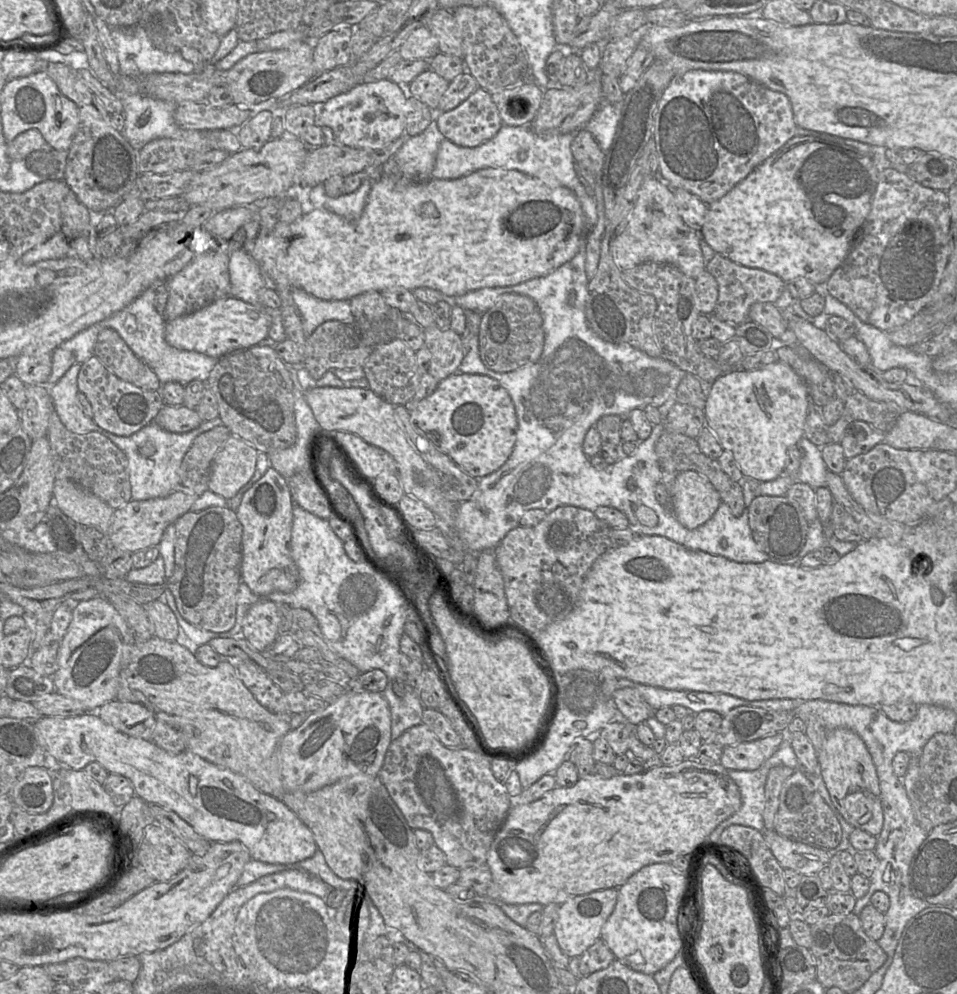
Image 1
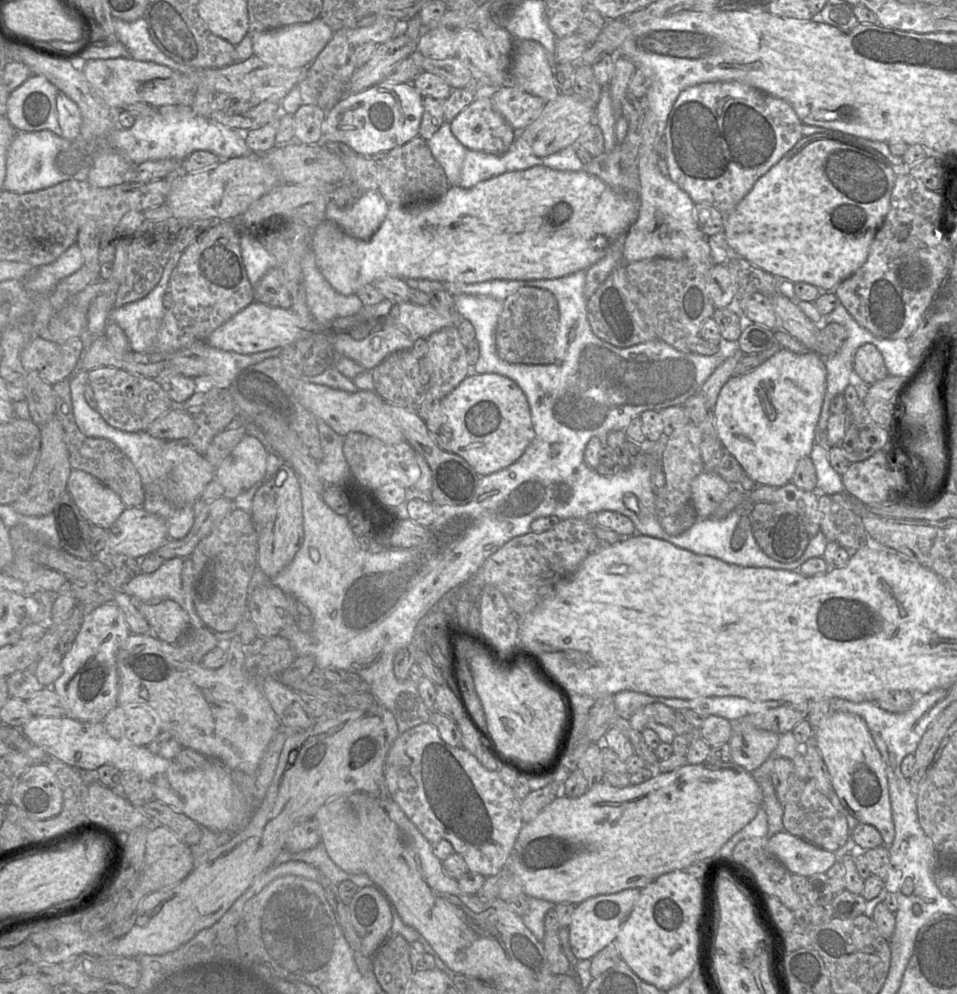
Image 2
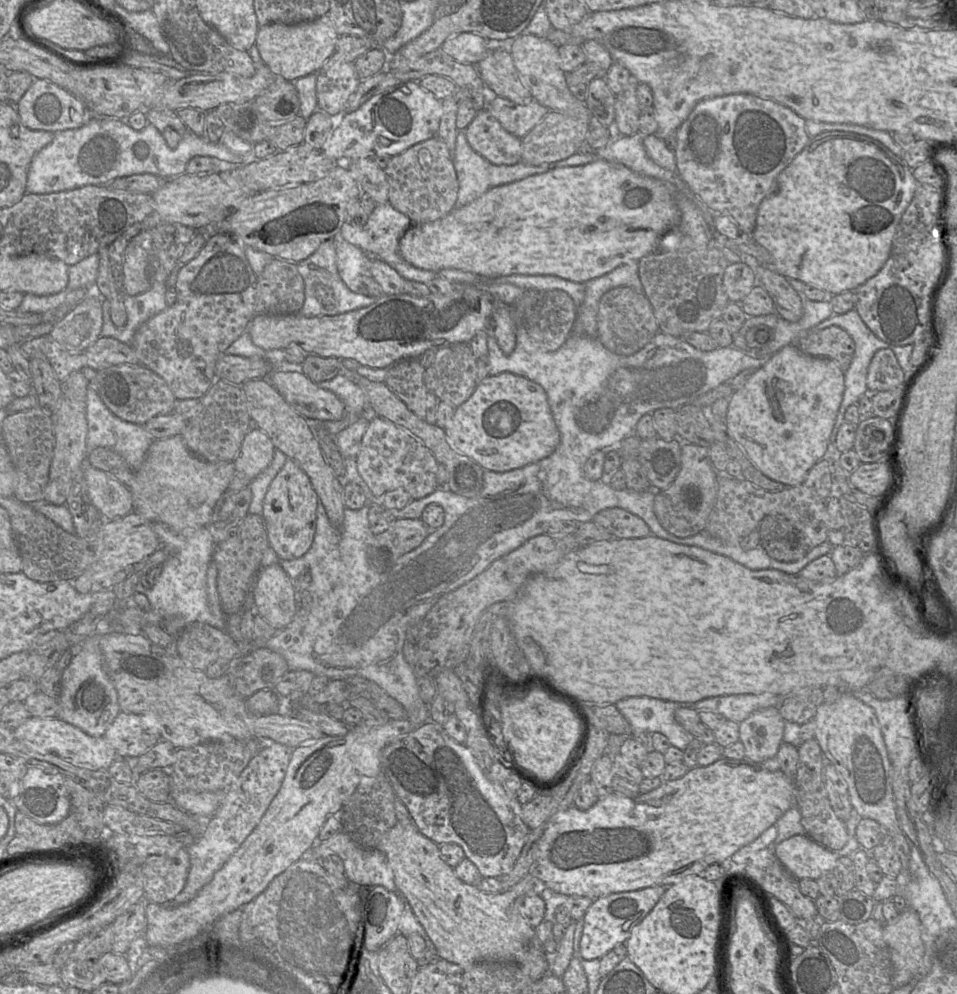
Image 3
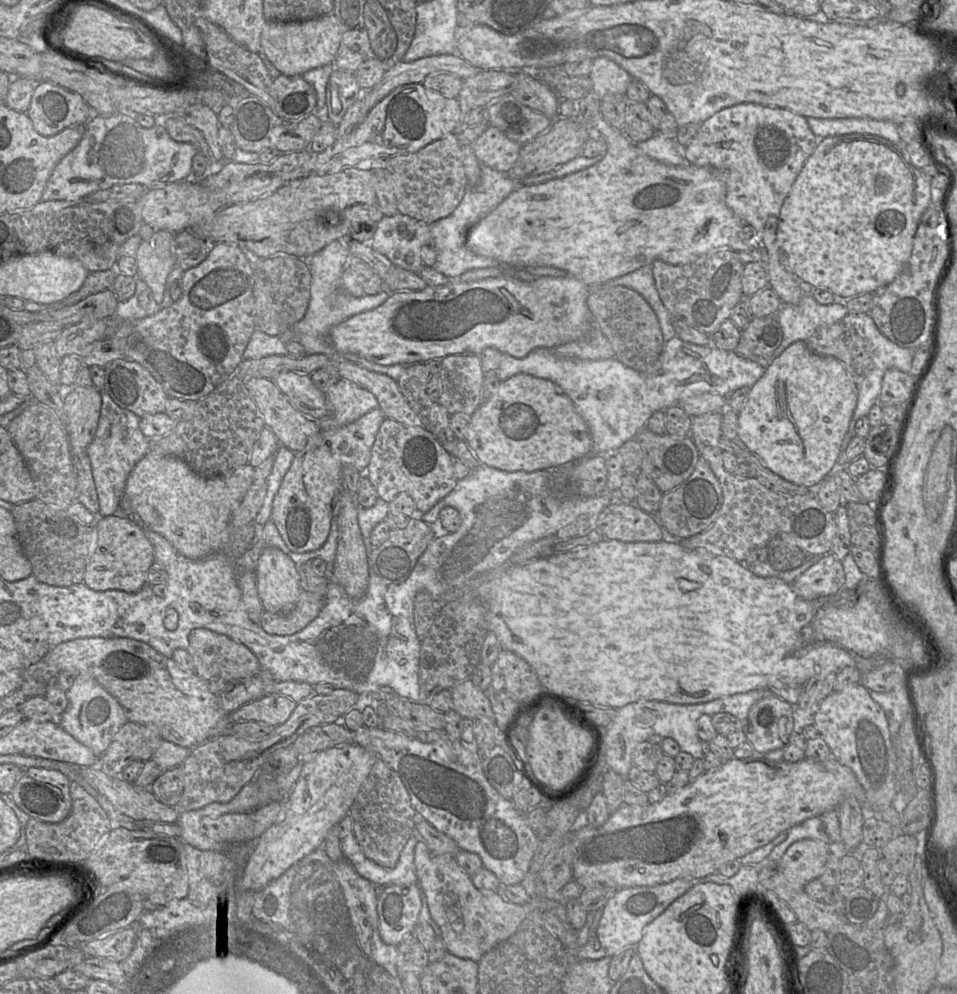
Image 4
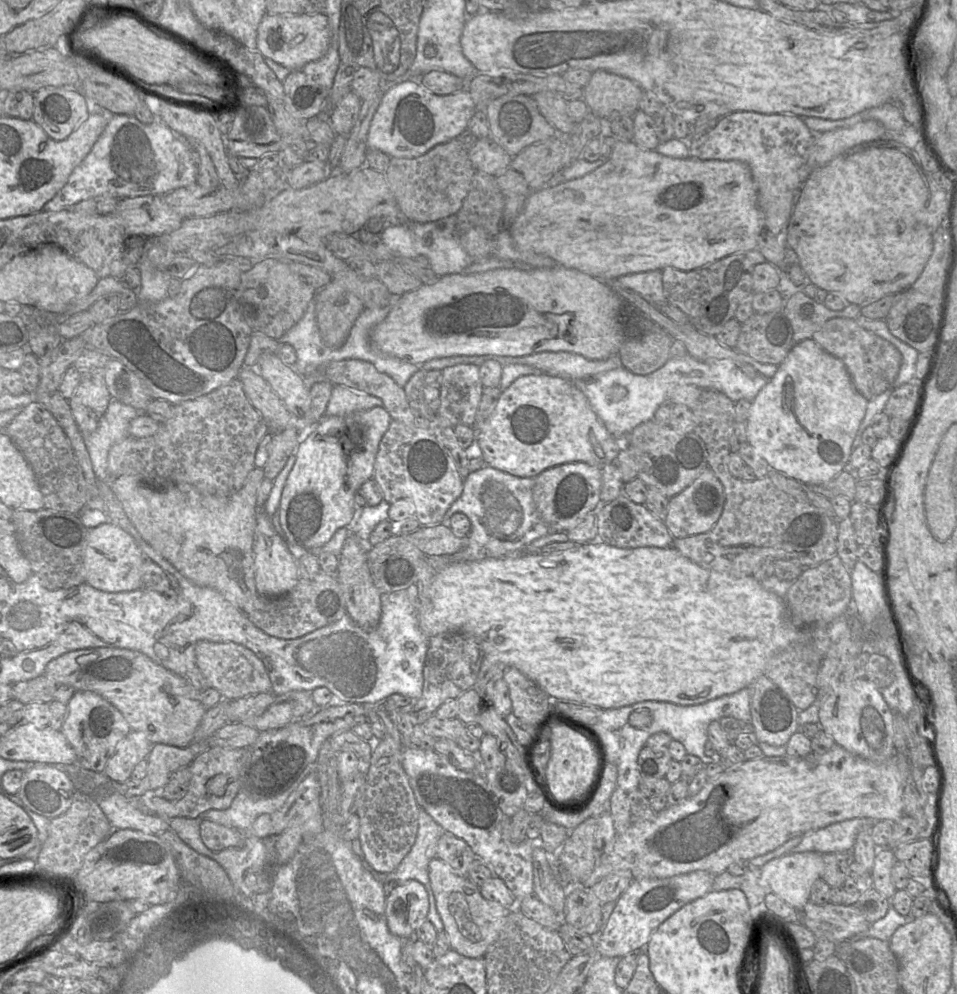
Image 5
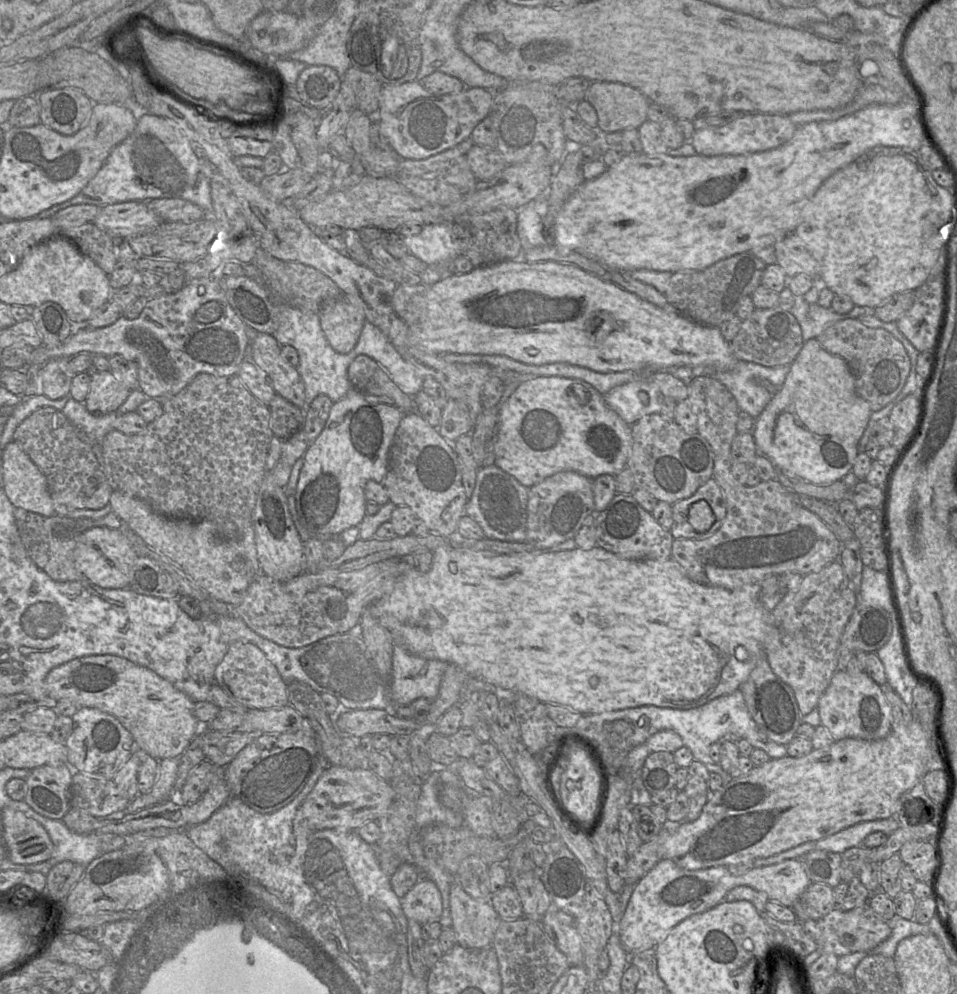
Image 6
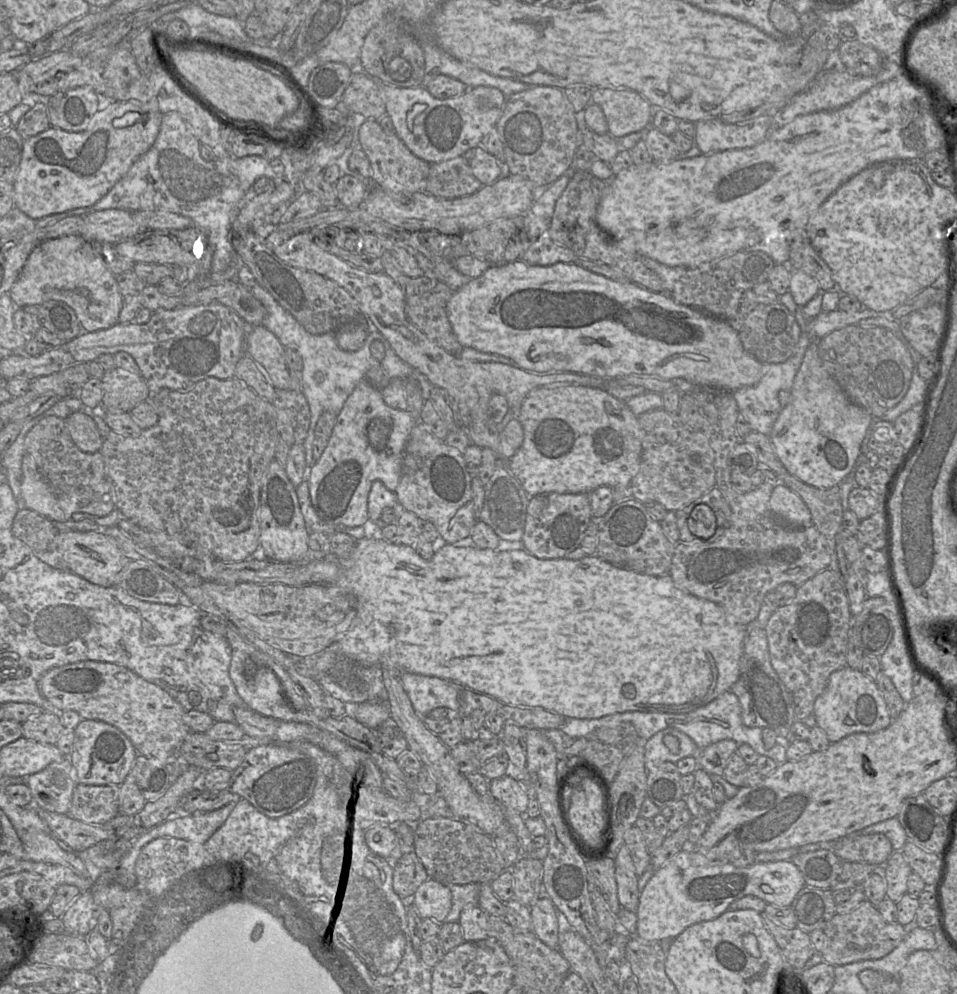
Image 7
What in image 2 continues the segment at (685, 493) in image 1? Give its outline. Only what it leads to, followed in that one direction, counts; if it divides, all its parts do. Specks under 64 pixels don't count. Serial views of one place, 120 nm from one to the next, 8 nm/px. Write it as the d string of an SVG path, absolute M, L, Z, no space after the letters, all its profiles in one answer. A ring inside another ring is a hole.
M704 470L696 476L691 484L691 500L698 518L711 517L727 498L732 486L715 471Z

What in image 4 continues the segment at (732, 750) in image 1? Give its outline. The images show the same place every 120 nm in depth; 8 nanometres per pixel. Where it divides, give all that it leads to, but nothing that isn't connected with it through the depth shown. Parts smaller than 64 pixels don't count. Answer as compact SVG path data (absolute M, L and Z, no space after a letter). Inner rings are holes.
M775 694L758 700L744 720L743 731L755 752L782 749L793 732L792 704Z

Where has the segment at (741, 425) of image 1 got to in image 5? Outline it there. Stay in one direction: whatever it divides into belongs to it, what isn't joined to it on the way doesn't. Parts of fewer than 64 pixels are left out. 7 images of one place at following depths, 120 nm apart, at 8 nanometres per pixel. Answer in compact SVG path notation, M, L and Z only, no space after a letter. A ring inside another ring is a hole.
M810 338L794 344L785 360L778 366L774 377L768 381L751 403L750 414L746 421L748 443L768 462L771 469L805 485L819 485L831 481L848 464L852 453L852 443L865 416L868 400L855 389L844 363L826 352L815 340Z

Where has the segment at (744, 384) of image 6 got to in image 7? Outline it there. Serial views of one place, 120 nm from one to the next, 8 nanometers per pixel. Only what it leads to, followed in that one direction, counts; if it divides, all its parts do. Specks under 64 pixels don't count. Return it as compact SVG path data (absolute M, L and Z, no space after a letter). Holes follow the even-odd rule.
M801 332L798 343L792 355L782 363L762 363L762 378L753 386L745 386L732 391L732 395L737 402L738 411L743 414L750 424L752 431L757 431L769 435L777 420L782 405L778 398L781 390L791 390L795 376L801 366L805 352L814 339L806 332Z

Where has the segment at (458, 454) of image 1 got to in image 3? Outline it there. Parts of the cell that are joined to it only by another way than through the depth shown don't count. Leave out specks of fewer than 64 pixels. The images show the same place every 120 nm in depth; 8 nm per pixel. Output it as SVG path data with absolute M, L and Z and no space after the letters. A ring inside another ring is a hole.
M509 372L488 376L479 382L471 397L455 409L451 423L444 431L452 448L474 460L484 470L494 472L507 472L539 462L550 456L560 443L560 433L544 388Z

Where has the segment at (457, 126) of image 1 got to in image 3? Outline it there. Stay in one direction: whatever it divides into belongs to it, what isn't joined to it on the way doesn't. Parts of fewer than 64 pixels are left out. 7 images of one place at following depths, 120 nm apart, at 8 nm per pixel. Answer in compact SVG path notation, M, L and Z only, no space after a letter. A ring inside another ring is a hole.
M480 110L464 130L470 147L493 165L514 165L522 159L521 139L507 132L488 110Z

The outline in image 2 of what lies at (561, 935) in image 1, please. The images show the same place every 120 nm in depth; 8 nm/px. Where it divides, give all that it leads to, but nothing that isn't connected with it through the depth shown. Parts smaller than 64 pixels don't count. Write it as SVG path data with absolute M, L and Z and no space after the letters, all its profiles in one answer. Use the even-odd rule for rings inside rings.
M625 889L614 894L599 895L589 898L575 906L568 926L569 944L578 960L593 958L616 936L632 911L640 895L640 889Z

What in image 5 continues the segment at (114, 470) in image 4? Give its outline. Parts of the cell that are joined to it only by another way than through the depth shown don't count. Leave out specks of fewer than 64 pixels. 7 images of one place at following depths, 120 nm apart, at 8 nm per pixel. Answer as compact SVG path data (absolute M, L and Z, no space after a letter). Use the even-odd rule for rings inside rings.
M111 396L97 428L83 436L98 482L109 482L108 453L111 447L130 436L130 422L139 415L134 407Z

